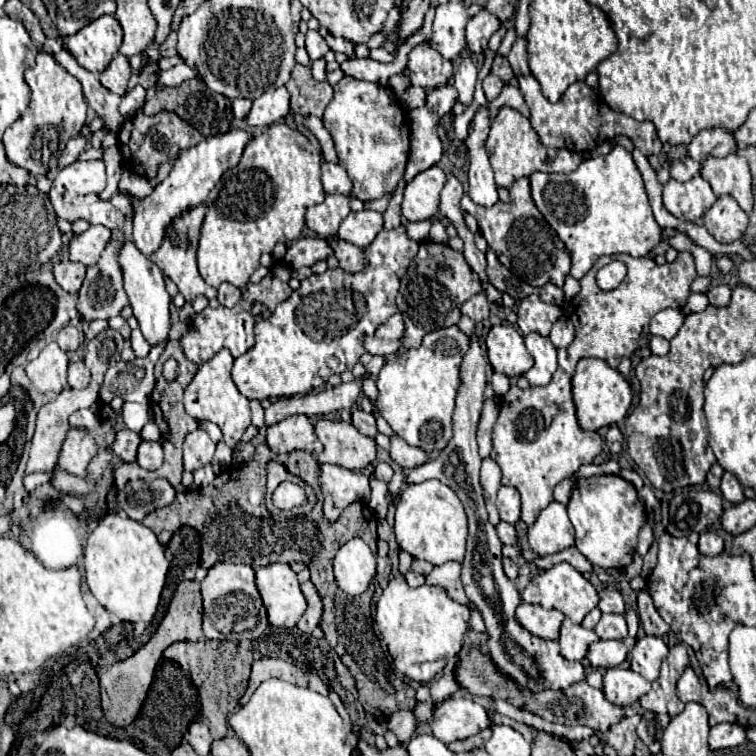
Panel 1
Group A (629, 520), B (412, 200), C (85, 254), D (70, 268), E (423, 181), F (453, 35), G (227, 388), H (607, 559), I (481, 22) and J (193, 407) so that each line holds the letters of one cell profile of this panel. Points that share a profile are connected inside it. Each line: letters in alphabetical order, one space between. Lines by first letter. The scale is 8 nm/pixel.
A H
B E
C
D
F
G J
I

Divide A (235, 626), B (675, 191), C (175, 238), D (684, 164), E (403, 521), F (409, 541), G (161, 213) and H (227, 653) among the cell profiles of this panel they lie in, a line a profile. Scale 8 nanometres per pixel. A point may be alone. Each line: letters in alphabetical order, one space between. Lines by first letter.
A
B
C
D
E F
G
H

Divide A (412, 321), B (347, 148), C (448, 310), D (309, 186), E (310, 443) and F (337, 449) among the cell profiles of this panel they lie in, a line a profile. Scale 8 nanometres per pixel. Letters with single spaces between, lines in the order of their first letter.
A C
B
D
E
F

